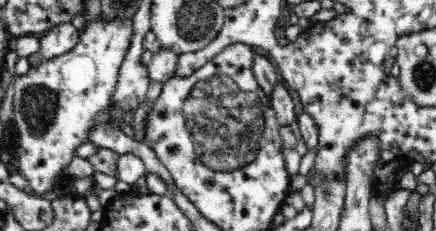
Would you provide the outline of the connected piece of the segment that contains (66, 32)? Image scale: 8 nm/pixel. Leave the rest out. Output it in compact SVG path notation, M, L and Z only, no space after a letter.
M61 23L38 37L40 42L39 53L46 60L62 56L78 45L80 38L80 30L71 23Z

